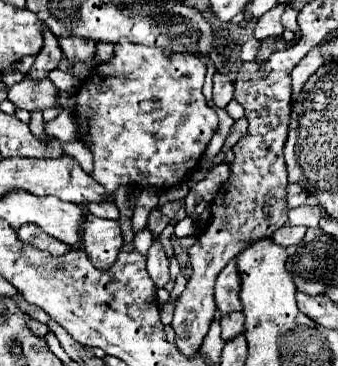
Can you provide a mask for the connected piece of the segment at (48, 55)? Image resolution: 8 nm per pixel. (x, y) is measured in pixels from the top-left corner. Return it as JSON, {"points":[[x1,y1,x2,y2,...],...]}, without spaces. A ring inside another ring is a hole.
{"points":[[47,27,43,29,43,37,45,37,45,45,43,45,41,53,35,57,35,63,33,63,33,67,31,67,29,75,27,75,27,77,31,77,33,81,45,79,45,77,49,75,49,71,53,71,53,69,59,67,59,61,61,61,61,57,63,57,61,47,59,47,59,43,57,43,57,37,51,35,51,31,49,31]]}

